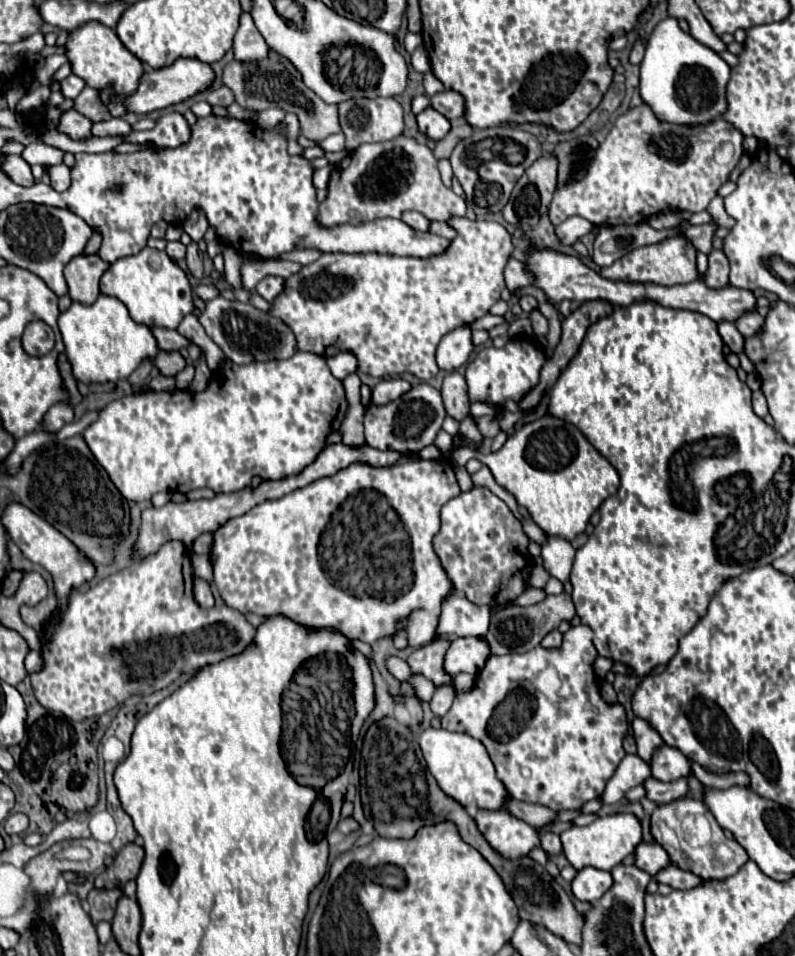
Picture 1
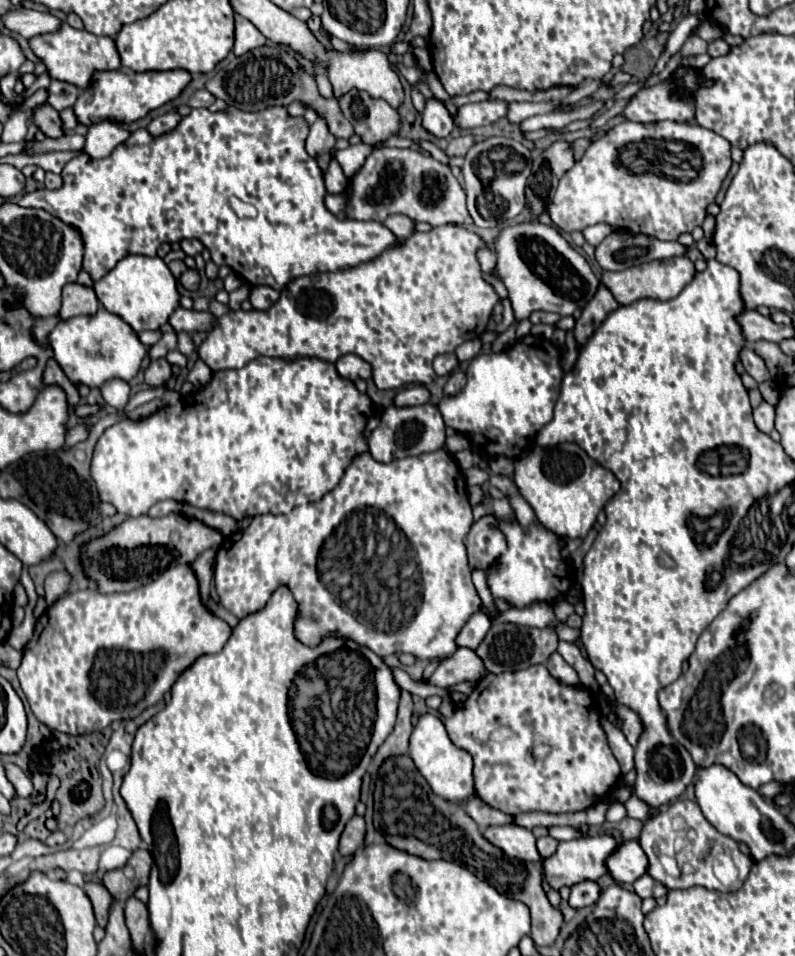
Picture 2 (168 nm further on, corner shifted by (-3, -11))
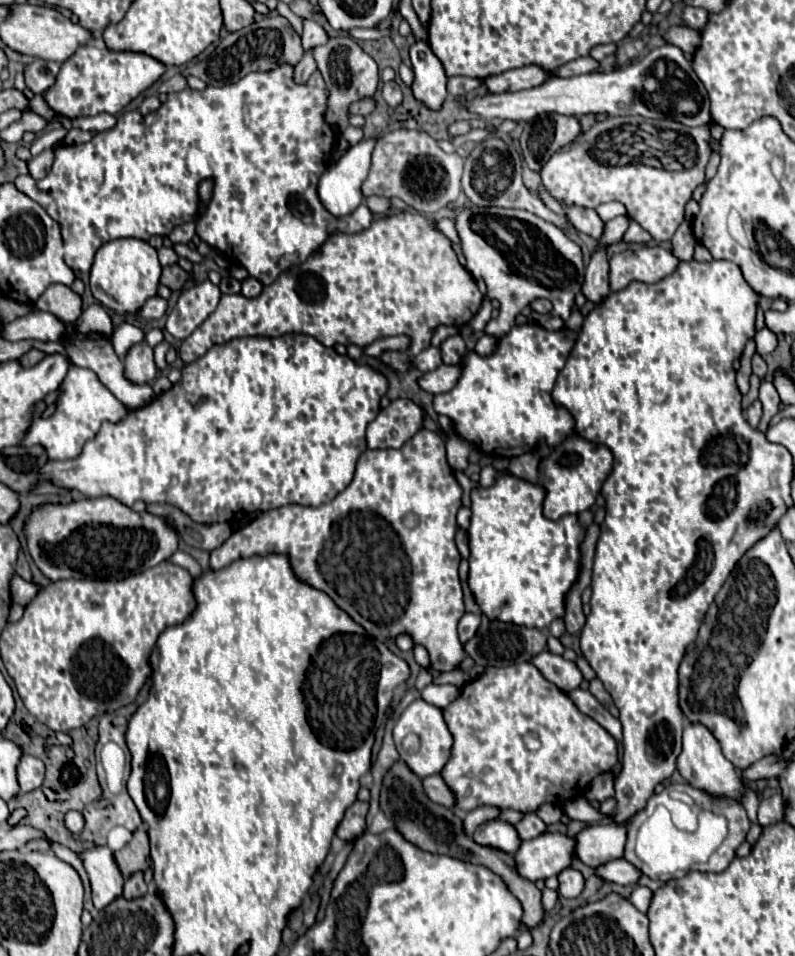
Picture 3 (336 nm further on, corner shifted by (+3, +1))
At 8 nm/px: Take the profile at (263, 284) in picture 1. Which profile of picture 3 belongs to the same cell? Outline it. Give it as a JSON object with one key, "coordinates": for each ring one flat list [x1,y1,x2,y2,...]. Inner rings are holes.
{"coordinates":[[248,276,248,278,242,282,242,294,244,294,246,298,256,298,260,292,262,292,262,282,260,282,260,280]]}

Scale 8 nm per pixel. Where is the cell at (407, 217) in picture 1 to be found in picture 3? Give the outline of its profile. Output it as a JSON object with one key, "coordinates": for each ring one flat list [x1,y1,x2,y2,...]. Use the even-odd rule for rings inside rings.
{"coordinates":[[370,196,370,198,366,198,366,206,368,206,370,212,376,214,376,216,384,216,384,214,388,214,390,208,392,208,390,200,388,200,388,198,382,198,382,196]]}

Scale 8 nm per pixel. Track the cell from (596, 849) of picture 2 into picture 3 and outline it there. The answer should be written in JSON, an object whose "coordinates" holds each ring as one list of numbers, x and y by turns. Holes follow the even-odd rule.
{"coordinates":[[546,832,534,840,524,840,514,858,522,878,530,882,546,880,570,868,576,858,576,840,568,834]]}

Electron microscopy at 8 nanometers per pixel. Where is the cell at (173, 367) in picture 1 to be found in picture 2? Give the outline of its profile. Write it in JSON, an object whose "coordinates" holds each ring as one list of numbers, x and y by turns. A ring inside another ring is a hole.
{"coordinates":[[160,358,160,360,152,360,148,364,148,368,144,370,144,382,152,388,158,388,158,386,164,386,172,376,172,366,168,364,166,358]]}

